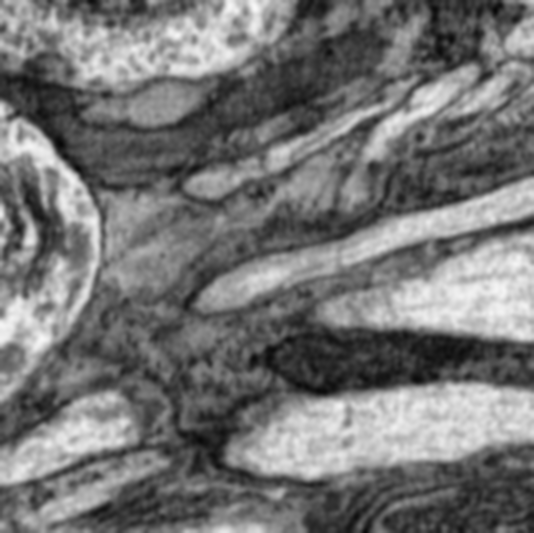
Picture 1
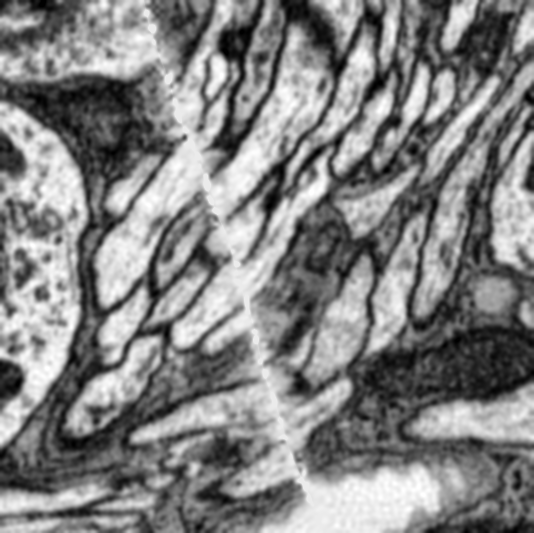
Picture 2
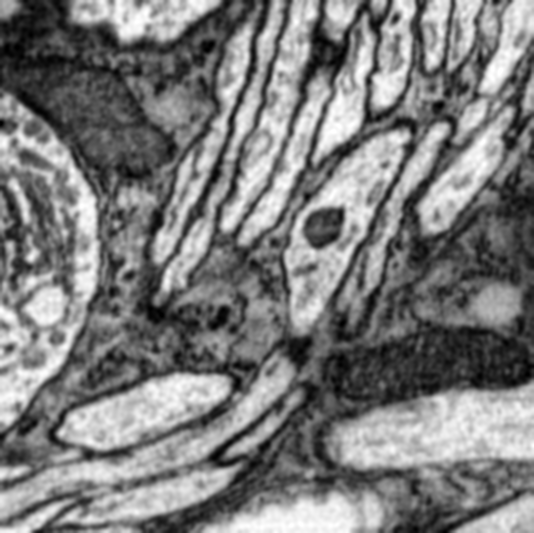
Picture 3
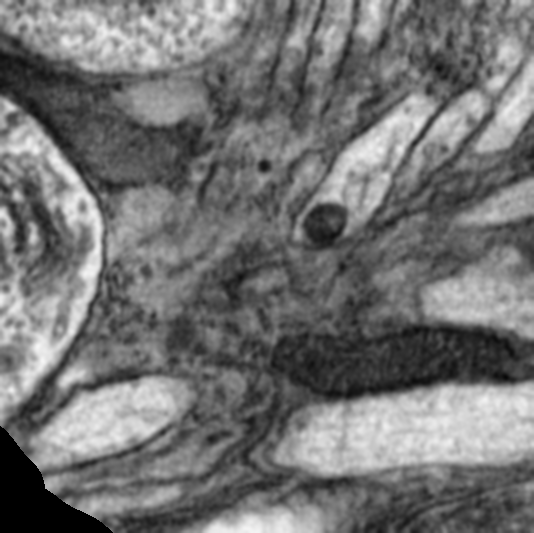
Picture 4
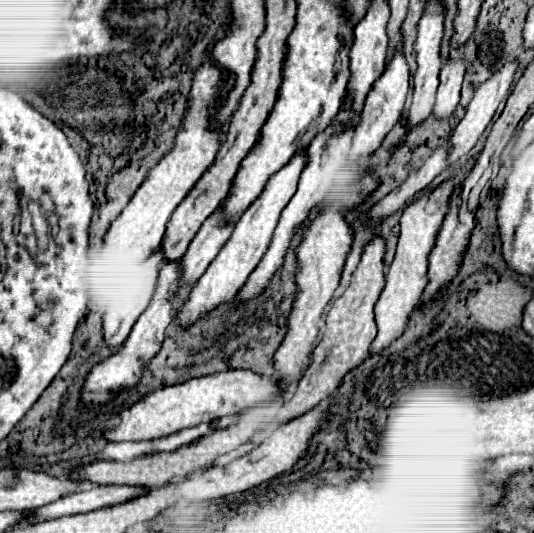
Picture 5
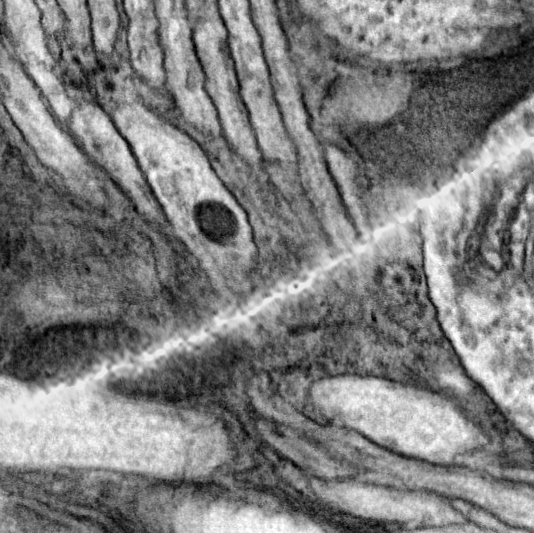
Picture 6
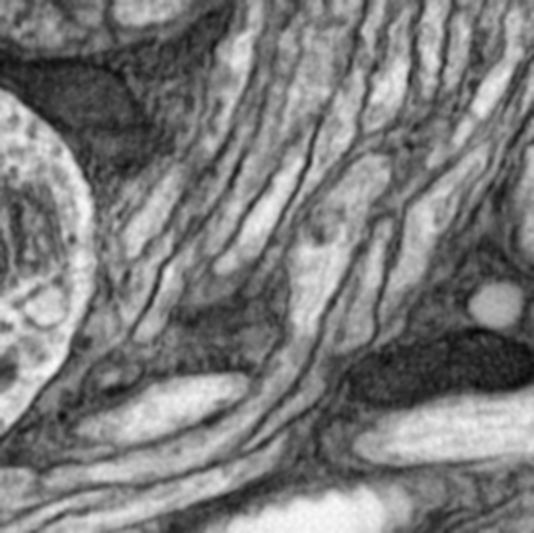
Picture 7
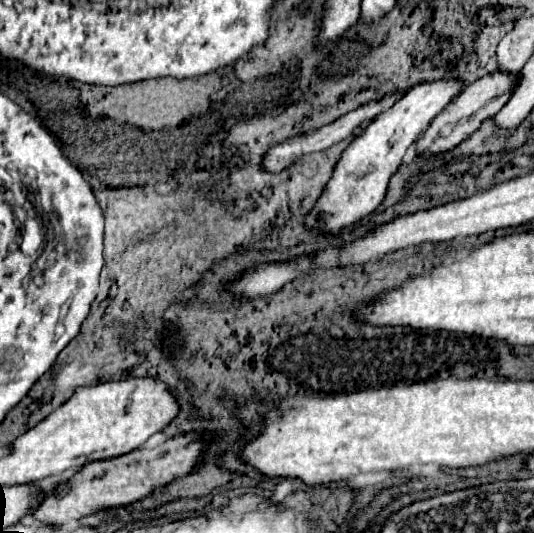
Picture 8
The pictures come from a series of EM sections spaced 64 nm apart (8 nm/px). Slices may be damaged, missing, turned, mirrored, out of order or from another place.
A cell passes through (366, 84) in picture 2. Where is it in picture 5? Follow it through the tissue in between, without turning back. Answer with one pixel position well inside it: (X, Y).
(368, 56)

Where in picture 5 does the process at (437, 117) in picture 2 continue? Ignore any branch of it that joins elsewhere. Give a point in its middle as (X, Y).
(448, 99)

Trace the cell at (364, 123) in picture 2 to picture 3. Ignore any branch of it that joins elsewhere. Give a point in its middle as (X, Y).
(394, 56)

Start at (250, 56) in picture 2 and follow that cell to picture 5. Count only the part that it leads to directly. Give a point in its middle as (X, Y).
(256, 105)

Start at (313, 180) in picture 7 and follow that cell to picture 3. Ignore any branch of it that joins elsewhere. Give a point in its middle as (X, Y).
(346, 113)

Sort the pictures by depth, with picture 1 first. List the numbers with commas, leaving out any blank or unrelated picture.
1, 8, 4, 6, 3, 7, 5, 2

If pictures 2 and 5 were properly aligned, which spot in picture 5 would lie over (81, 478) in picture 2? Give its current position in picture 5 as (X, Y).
(78, 468)

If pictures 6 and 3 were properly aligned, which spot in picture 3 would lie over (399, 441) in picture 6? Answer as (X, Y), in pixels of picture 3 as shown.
(127, 438)

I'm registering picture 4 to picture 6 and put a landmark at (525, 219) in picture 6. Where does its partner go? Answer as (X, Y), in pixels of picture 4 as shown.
(1, 216)

